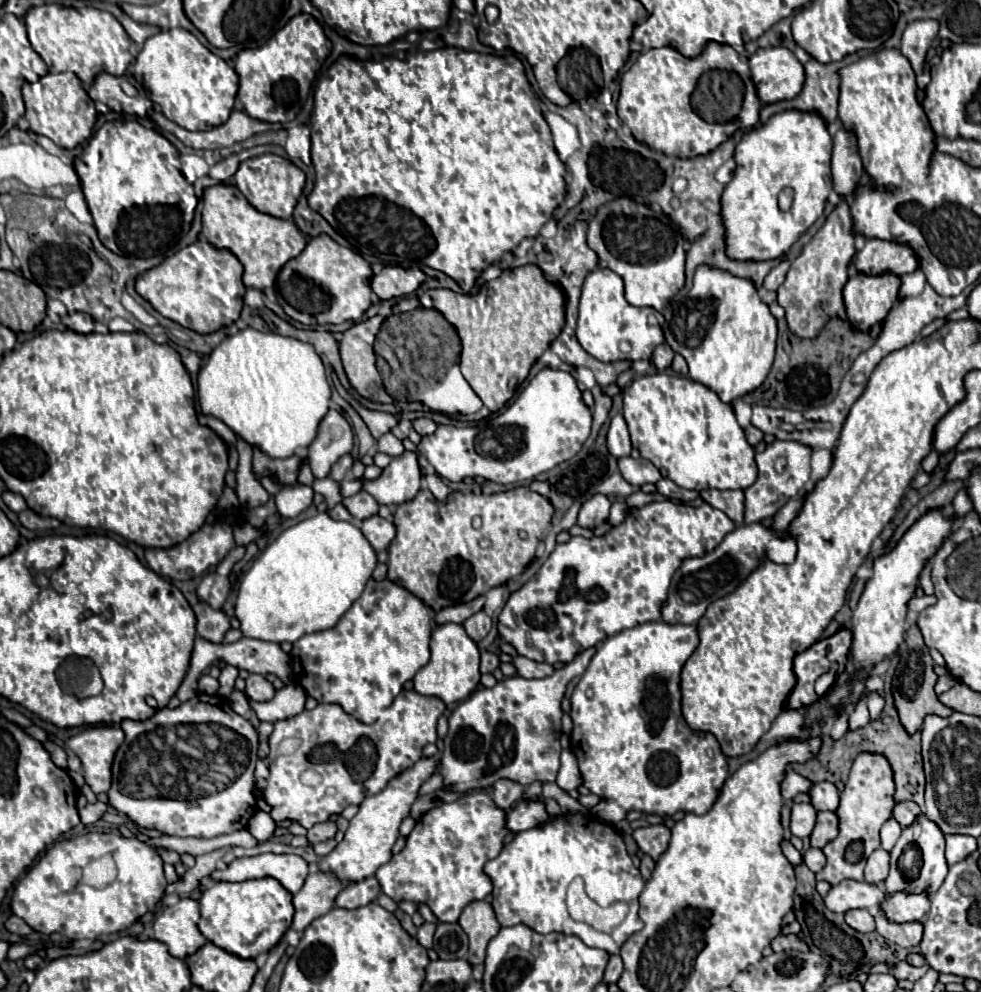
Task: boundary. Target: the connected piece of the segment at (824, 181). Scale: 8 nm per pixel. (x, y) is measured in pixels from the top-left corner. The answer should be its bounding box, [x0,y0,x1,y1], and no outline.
[722,109,834,261]

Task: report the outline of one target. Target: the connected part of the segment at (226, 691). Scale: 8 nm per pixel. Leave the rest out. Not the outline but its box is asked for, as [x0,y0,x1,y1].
[218,665,238,697]

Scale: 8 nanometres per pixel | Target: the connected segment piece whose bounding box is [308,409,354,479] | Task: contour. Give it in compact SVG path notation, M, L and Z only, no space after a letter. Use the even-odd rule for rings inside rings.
M334 409L328 411L326 419L322 419L318 429L318 439L308 447L308 461L316 479L328 477L332 463L336 463L342 455L350 453L354 445L352 427L348 421Z

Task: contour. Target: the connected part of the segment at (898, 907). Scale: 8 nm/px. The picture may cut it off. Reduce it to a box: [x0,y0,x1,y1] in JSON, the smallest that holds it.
[880,891,930,923]

